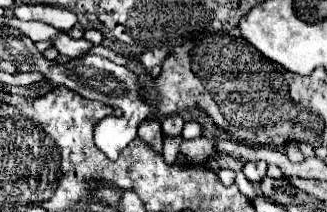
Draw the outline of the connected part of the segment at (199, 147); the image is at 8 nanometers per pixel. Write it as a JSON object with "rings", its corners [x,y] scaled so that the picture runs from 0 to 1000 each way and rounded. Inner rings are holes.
{"rings":[[[606,646],[606,656],[587,656],[587,665],[563,665],[550,712],[575,741],[575,759],[587,759],[587,769],[618,759],[624,769],[654,731],[654,684],[630,646]]]}

